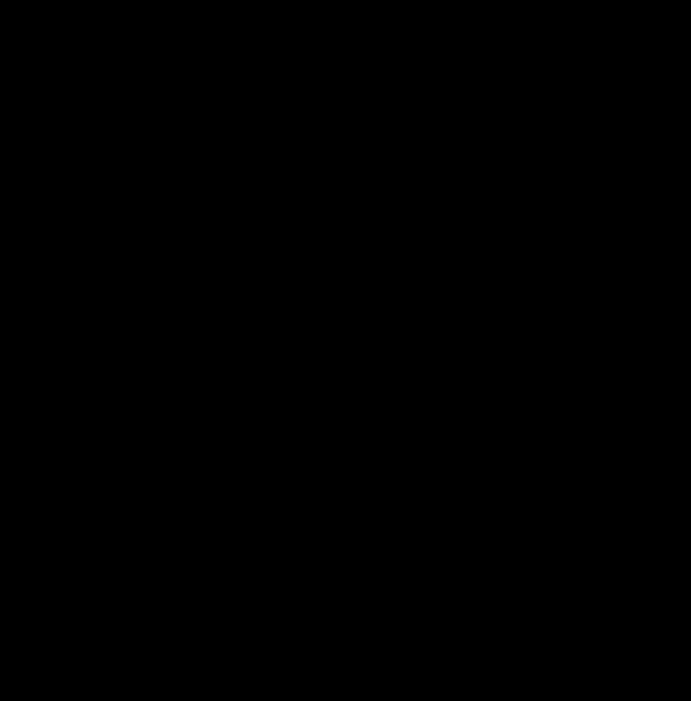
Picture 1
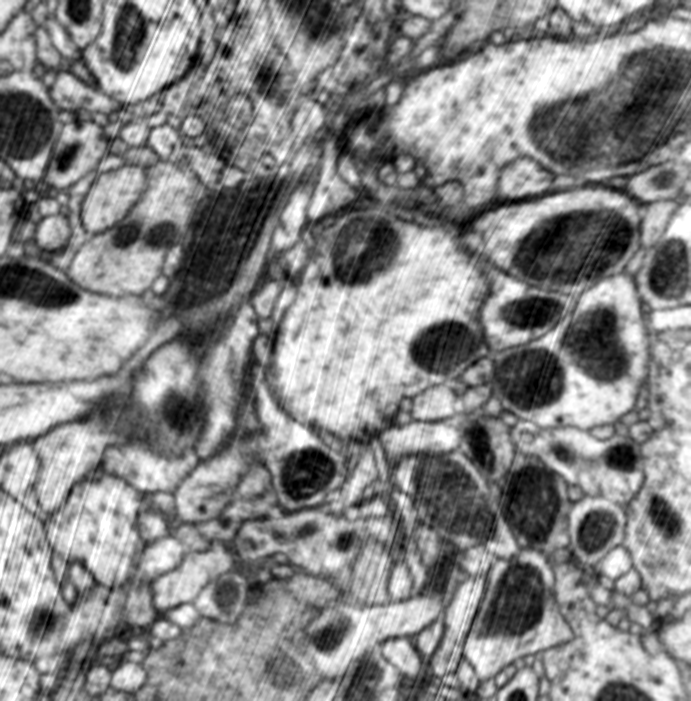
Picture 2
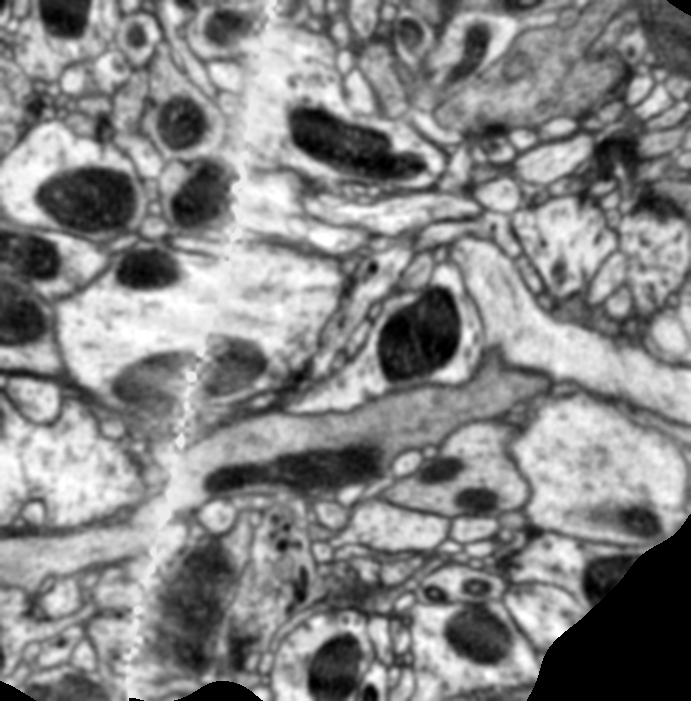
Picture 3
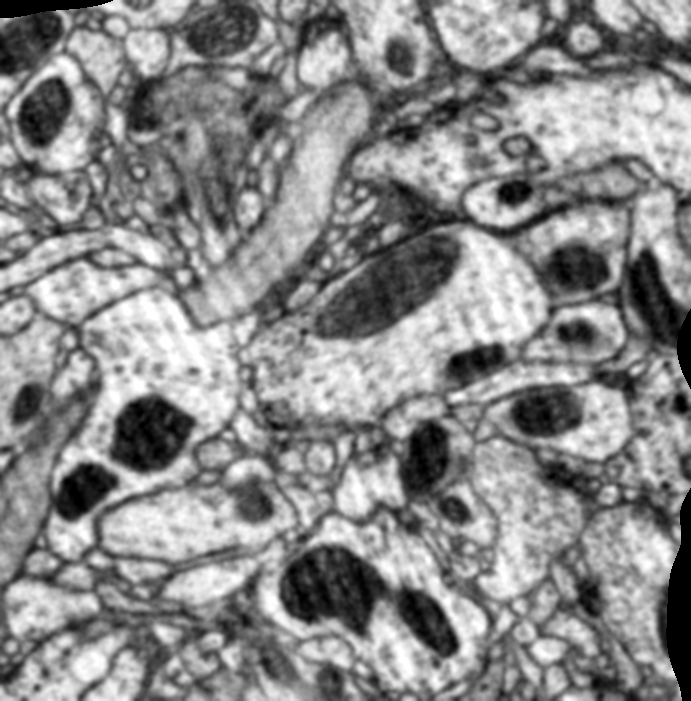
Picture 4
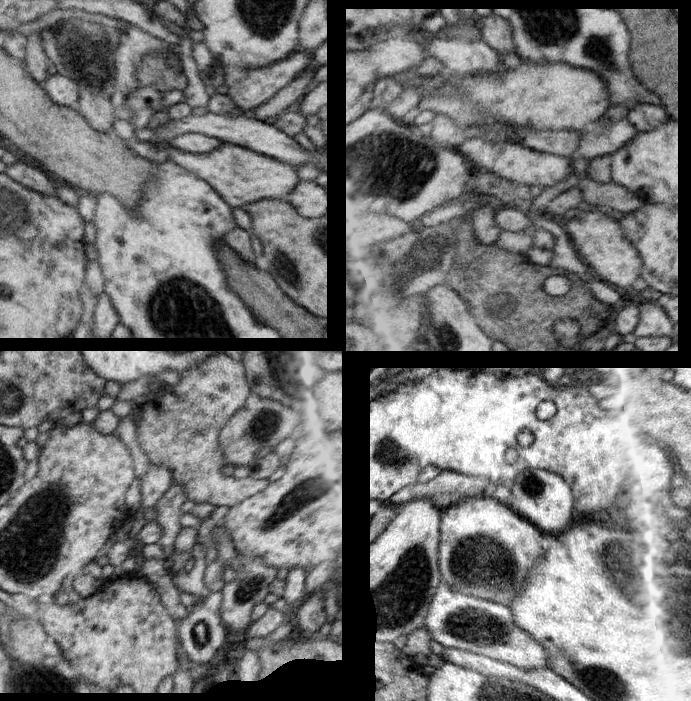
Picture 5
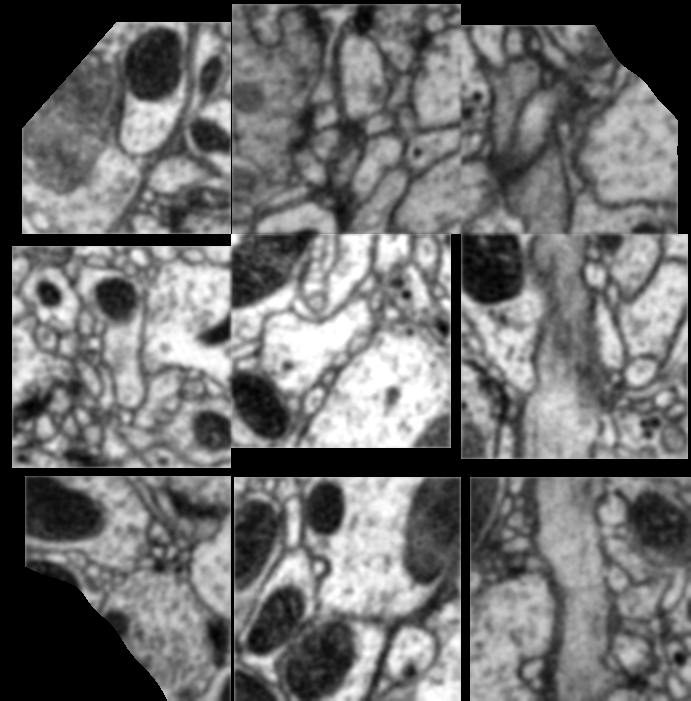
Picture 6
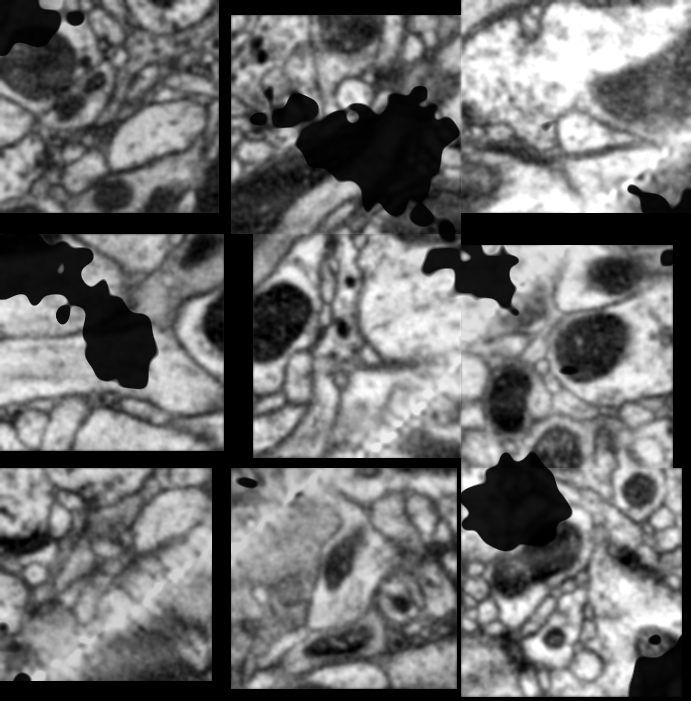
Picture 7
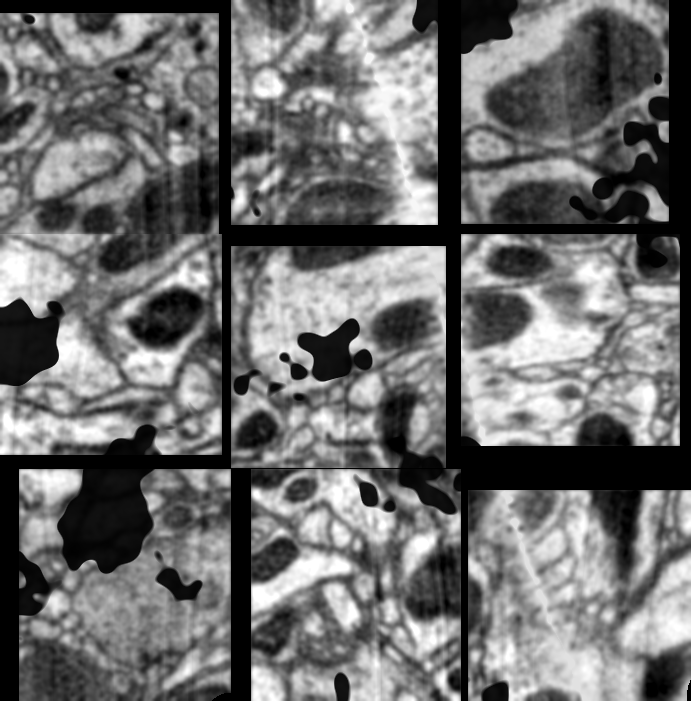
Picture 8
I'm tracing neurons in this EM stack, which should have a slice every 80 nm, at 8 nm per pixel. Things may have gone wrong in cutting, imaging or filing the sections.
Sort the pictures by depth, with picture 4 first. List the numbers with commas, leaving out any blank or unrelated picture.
4, 5, 6, 3, 7, 8, 2

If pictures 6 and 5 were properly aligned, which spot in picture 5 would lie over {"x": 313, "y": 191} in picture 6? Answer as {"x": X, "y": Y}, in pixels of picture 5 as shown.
{"x": 472, "y": 197}

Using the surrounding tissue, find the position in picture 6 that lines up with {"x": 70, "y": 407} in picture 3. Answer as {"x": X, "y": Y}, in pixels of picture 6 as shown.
{"x": 430, "y": 617}

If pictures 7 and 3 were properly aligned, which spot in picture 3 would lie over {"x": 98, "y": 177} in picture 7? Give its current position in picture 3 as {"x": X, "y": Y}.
{"x": 469, "y": 519}

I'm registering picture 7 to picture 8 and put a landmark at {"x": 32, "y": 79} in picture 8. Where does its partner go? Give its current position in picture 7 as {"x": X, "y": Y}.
{"x": 105, "y": 57}

